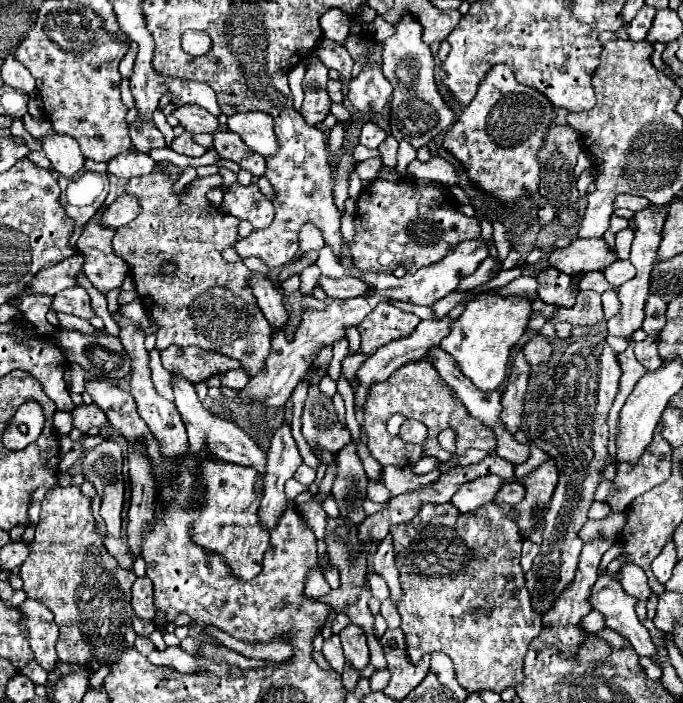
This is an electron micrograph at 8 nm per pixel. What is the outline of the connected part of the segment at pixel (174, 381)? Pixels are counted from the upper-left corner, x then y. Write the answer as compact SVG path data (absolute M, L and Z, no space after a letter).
M171 374L171 386L173 386L173 404L181 414L181 420L187 428L189 434L189 444L191 444L191 454L199 456L203 452L211 454L213 458L225 460L225 462L233 462L233 464L241 464L241 466L253 466L259 472L259 478L255 482L255 494L263 494L263 474L265 474L265 466L267 466L267 454L231 420L223 420L223 418L215 418L215 414L207 412L203 408L203 404L197 398L195 386L183 378L181 374Z

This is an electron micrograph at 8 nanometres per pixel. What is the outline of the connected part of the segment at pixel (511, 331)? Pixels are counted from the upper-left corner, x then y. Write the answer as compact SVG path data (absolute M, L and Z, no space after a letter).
M497 292L477 294L473 300L467 302L461 318L451 324L451 332L439 342L439 346L455 358L461 372L467 378L471 378L471 382L475 382L479 390L497 390L503 384L511 352L517 340L523 336L527 322L531 318L533 300L535 296L529 298L519 294L507 296Z

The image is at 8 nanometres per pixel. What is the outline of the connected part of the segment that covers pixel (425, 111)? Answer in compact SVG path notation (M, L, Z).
M403 14L395 24L395 34L383 42L383 76L393 86L391 98L391 134L401 142L407 140L413 148L427 146L429 140L437 138L453 124L453 110L445 104L437 92L433 78L433 54L421 40L423 28L413 14Z

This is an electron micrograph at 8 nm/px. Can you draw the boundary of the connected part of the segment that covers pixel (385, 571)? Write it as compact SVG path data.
M391 534L379 544L377 552L373 554L373 570L385 578L389 590L391 590L391 600L397 602L401 596L401 586L399 586L399 572L395 568L395 554L393 554L393 538Z

